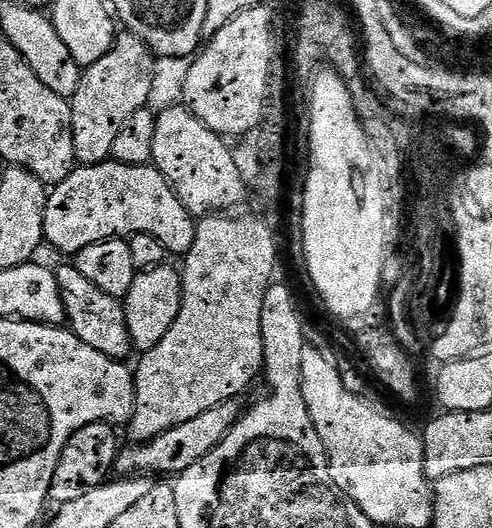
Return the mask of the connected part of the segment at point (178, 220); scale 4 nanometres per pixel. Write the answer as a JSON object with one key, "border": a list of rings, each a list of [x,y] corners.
{"border":[[[107,162],[105,164],[88,164],[85,166],[75,167],[73,172],[68,174],[68,178],[64,178],[64,182],[53,185],[49,189],[46,198],[46,209],[44,210],[44,230],[42,231],[45,243],[51,244],[58,252],[67,252],[73,254],[84,250],[84,246],[92,246],[92,242],[104,242],[105,240],[116,240],[119,238],[129,238],[136,234],[152,234],[152,238],[156,238],[162,245],[166,247],[167,253],[178,255],[178,258],[185,257],[188,250],[192,250],[192,242],[196,238],[196,220],[191,216],[189,210],[182,204],[182,198],[174,193],[174,187],[166,181],[164,174],[160,174],[160,170],[153,166],[128,166],[127,164],[115,164]]]}

